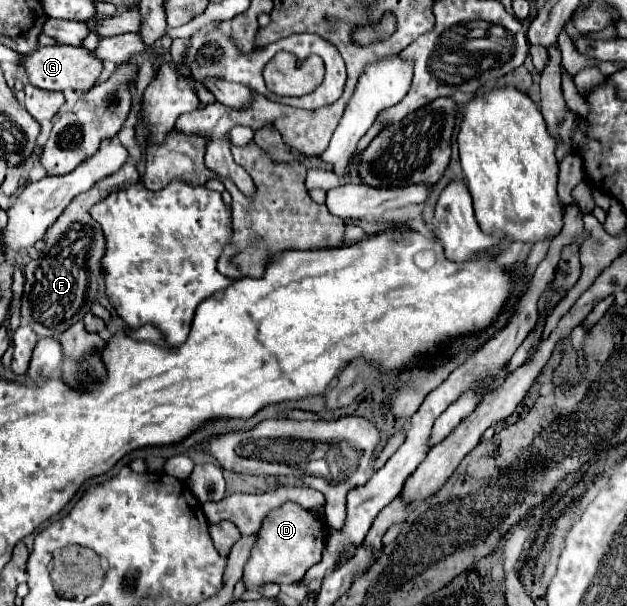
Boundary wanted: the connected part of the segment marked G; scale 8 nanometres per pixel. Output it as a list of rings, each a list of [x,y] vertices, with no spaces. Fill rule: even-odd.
[[[72,45],[40,47],[32,55],[28,55],[22,65],[26,65],[30,83],[40,89],[48,89],[48,91],[62,91],[68,87],[76,89],[76,91],[88,91],[88,89],[92,89],[94,81],[100,77],[102,69],[104,69],[102,59],[94,57],[84,47],[72,47]]]

